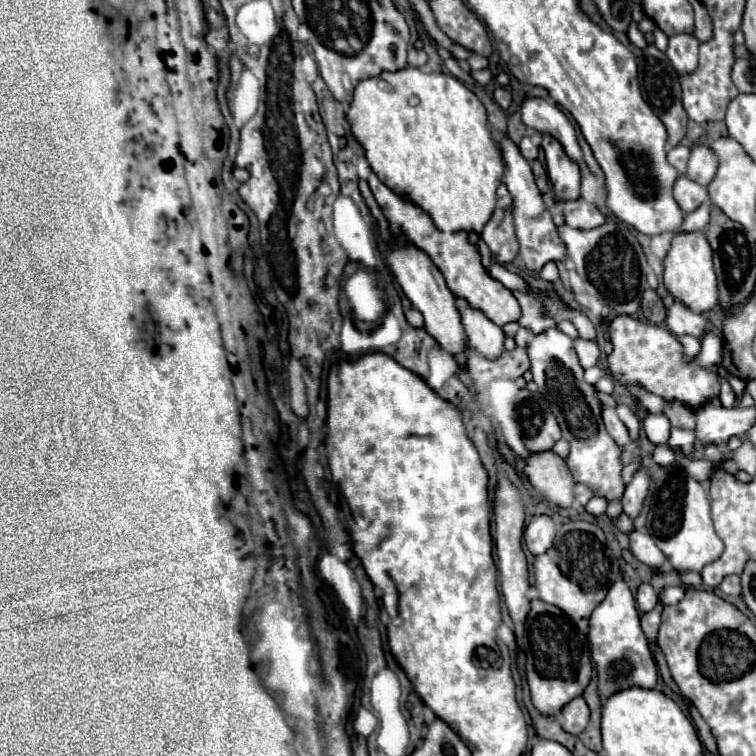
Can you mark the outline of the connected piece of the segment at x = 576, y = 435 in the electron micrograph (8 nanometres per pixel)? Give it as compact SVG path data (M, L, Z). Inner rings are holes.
M550 328L532 338L528 344L528 356L538 392L550 402L550 410L560 424L562 438L570 444L566 464L574 476L574 482L586 484L596 496L602 496L608 502L622 500L626 484L622 480L620 446L606 432L602 420L602 402L596 398L596 386L584 382L584 368L578 362L572 338L556 328Z

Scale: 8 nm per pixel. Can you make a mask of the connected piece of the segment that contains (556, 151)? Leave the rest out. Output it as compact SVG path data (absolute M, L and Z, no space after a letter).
M544 134L542 148L546 152L546 168L548 178L554 188L556 200L578 200L580 198L580 168L578 164L564 152L562 144Z

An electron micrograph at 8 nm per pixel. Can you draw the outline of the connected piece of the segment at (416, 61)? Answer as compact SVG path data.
M410 48L408 50L408 66L422 66L422 64L426 64L426 60L428 60L428 56L426 56L426 52L424 50L416 50L416 48Z

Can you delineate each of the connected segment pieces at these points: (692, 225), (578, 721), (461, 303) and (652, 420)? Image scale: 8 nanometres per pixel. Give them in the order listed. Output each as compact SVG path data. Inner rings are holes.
M702 204L698 210L686 214L680 232L696 232L696 230L704 230L706 224L710 222L710 210L706 204Z
M576 696L574 700L570 700L560 712L558 712L558 722L560 726L568 732L568 734L574 734L578 736L586 724L590 720L590 710L588 710L588 704L584 702L582 696Z
M454 296L456 308L462 318L464 326L464 336L466 342L472 344L472 348L486 356L486 358L498 358L504 352L504 332L500 326L496 326L484 312L478 308L472 308L464 298Z
M648 414L642 422L646 438L654 444L668 444L670 438L670 420L666 414Z

